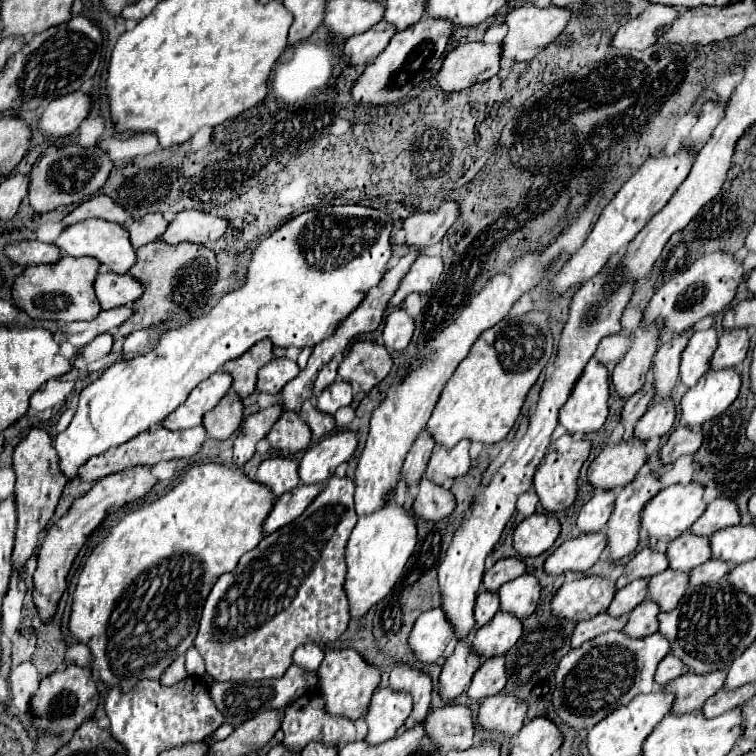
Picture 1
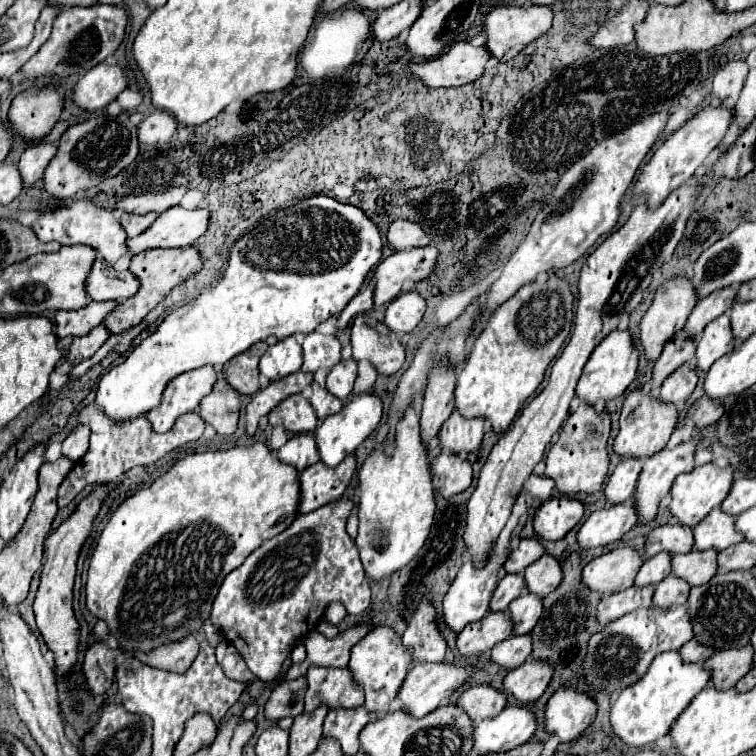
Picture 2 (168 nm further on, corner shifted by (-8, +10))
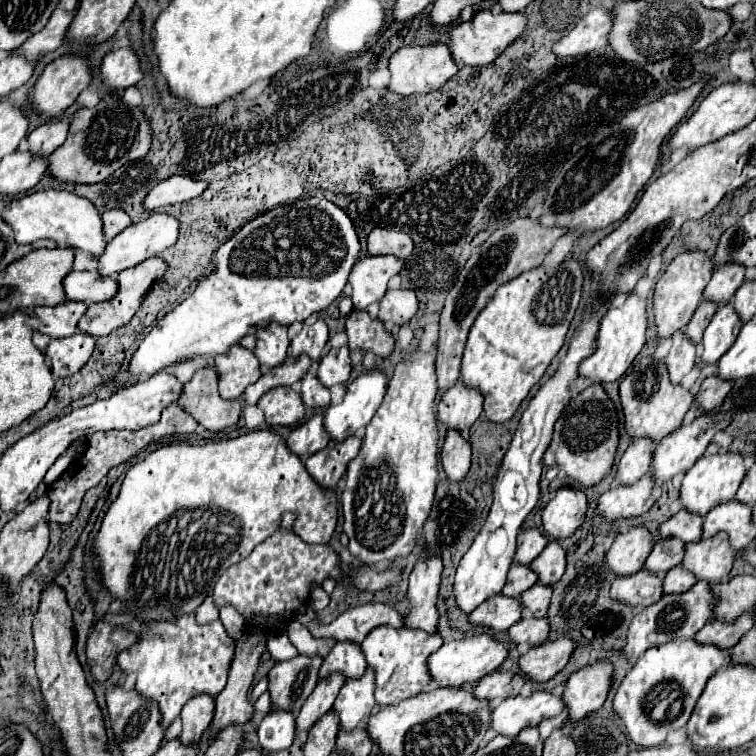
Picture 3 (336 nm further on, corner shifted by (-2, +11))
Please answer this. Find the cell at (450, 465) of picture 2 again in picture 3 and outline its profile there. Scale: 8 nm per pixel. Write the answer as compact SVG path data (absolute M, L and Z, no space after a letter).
M448 430L440 452L440 462L448 480L464 480L470 468L470 444L460 432Z

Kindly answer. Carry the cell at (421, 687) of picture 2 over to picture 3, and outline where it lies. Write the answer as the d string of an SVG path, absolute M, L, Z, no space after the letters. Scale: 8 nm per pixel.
M488 634L470 636L464 640L456 640L456 642L446 642L428 660L430 678L432 678L432 682L436 682L438 686L444 686L444 688L446 686L448 688L462 688L468 682L478 682L482 676L494 672L504 662L504 658L508 656L508 648L510 648L508 644L496 642Z

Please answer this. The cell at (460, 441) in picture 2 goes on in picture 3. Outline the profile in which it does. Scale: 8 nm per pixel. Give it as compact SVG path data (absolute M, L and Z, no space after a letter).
M458 380L450 390L446 390L438 398L436 418L448 430L458 430L464 434L482 414L482 396L470 388L464 388L462 380Z

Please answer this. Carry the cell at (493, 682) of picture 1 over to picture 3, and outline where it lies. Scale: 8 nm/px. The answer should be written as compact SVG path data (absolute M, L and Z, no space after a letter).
M524 618L518 620L514 626L508 628L506 632L510 644L528 644L528 646L538 646L548 638L548 620L544 618Z

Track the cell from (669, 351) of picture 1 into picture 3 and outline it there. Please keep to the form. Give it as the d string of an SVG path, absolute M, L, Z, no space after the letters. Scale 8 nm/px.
M726 264L712 274L712 280L708 282L702 294L702 300L710 300L716 302L718 306L724 306L730 302L730 298L734 296L734 292L740 288L742 282L744 282L744 268L738 264Z

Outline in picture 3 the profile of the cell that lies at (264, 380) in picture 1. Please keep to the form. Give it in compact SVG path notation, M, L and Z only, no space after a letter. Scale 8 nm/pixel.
M270 324L270 328L260 328L256 332L256 358L260 360L262 366L268 368L276 368L278 364L282 364L282 360L286 360L288 356L288 346L290 340L286 336L286 326L280 324Z

